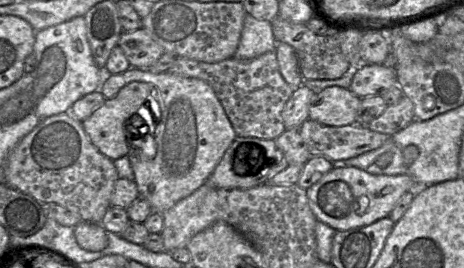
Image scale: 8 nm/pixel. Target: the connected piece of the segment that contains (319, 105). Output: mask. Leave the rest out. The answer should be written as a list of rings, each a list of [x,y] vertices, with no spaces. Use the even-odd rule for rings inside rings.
[[[331,86],[315,93],[309,107],[309,119],[328,126],[346,126],[357,122],[361,98],[350,89]]]

